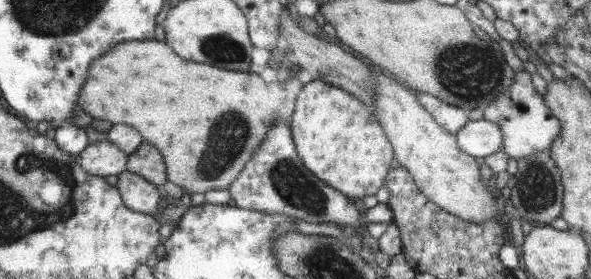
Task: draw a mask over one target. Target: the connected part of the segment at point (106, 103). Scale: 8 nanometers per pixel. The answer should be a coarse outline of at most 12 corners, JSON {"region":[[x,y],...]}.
{"region":[[156,39],[89,63],[77,106],[127,124],[189,195],[231,186],[303,86]]}

